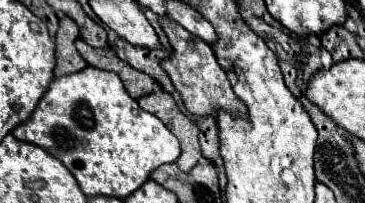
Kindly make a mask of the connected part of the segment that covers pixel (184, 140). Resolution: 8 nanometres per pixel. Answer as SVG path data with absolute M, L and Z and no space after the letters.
M156 91L150 93L148 97L142 97L140 107L152 115L156 115L178 139L182 145L182 155L176 161L176 165L184 171L190 173L192 167L198 163L198 159L202 157L200 151L200 143L198 143L198 133L200 129L196 127L194 121L190 121L176 105L176 101L172 99L172 95L168 95L166 91Z

